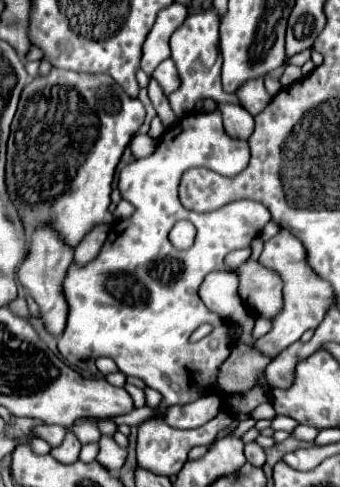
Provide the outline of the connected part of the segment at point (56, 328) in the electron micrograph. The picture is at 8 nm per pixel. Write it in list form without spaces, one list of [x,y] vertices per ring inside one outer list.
[[[43,227],[39,231],[33,231],[29,251],[27,251],[23,263],[19,263],[19,267],[17,267],[17,281],[25,289],[29,289],[29,293],[33,295],[33,299],[37,301],[37,305],[41,309],[41,319],[43,319],[47,331],[55,337],[59,337],[63,333],[65,323],[67,323],[69,305],[63,295],[63,279],[67,275],[71,261],[73,261],[71,247],[67,247],[65,243],[59,243],[59,237],[51,227]]]

